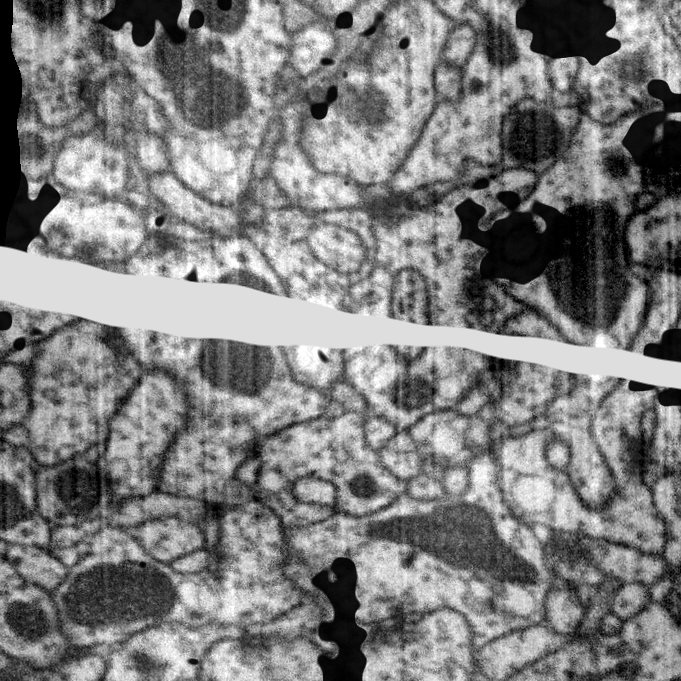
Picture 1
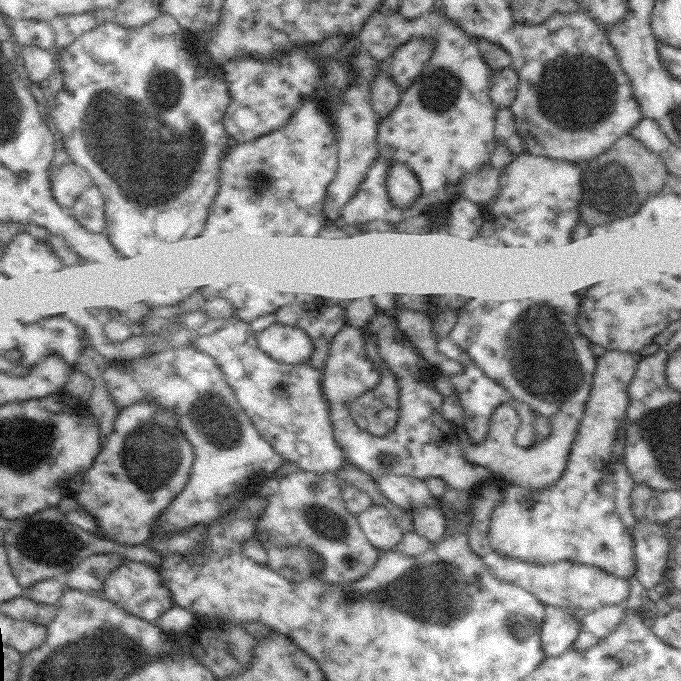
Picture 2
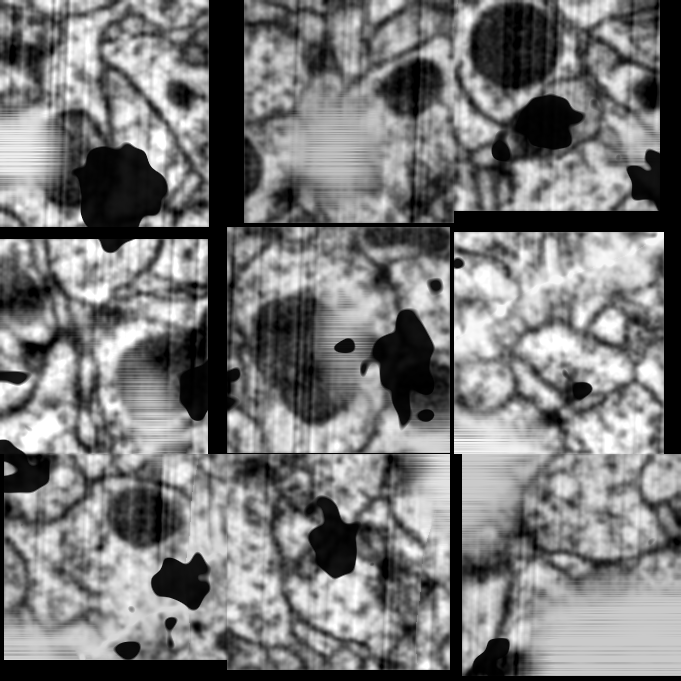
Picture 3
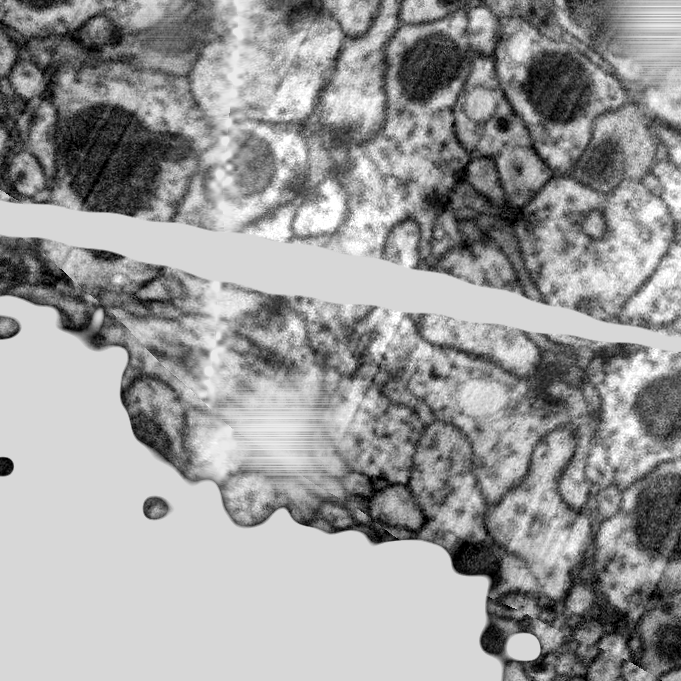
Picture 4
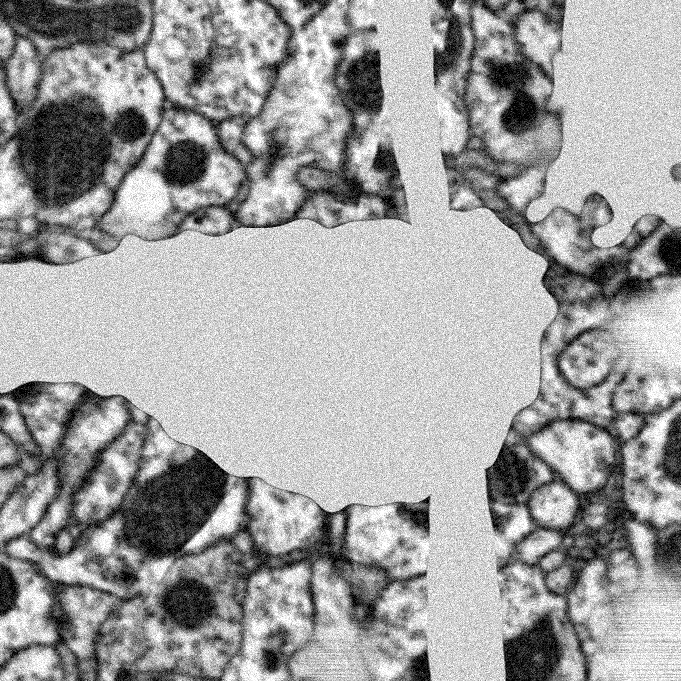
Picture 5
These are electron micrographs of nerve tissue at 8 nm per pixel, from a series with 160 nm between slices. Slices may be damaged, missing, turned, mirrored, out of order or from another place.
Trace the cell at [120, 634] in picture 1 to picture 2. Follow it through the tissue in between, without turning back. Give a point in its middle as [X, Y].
[94, 643]

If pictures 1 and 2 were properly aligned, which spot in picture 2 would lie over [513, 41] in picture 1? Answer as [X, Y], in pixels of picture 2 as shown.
[455, 75]

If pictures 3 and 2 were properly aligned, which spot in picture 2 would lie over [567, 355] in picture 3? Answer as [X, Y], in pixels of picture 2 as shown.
[632, 662]

